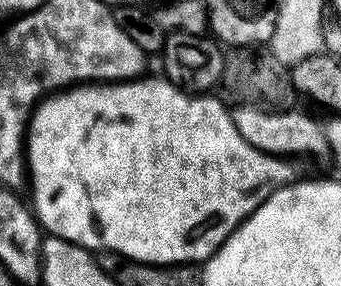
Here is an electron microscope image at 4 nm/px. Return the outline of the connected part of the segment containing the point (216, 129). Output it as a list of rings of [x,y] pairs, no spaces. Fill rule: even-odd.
[[[137,78],[137,79],[134,79],[134,80],[125,80],[125,81],[123,81],[123,82],[121,82],[121,83],[119,83],[119,84],[78,84],[78,85],[75,85],[75,86],[73,86],[73,87],[71,87],[71,88],[65,88],[65,89],[63,89],[63,90],[61,90],[61,91],[59,91],[59,92],[54,92],[54,93],[51,93],[51,94],[49,94],[49,95],[47,95],[47,96],[45,96],[45,97],[44,97],[44,99],[43,99],[43,100],[41,100],[41,101],[40,101],[40,103],[39,103],[39,104],[37,104],[37,105],[36,105],[36,107],[35,107],[35,108],[33,108],[33,109],[32,109],[32,118],[31,118],[31,120],[29,120],[29,121],[28,121],[28,131],[27,131],[27,133],[26,133],[26,176],[27,176],[27,179],[28,179],[28,180],[29,180],[29,181],[30,181],[30,188],[31,188],[31,184],[32,184],[32,202],[31,202],[31,200],[30,200],[30,208],[31,208],[31,210],[32,210],[32,212],[33,212],[33,213],[34,213],[34,215],[35,215],[35,217],[36,217],[36,219],[37,219],[37,221],[38,221],[38,223],[39,223],[39,225],[40,225],[40,227],[41,227],[41,229],[43,229],[43,231],[44,231],[44,232],[45,232],[45,233],[47,233],[47,235],[48,235],[48,236],[57,236],[57,237],[58,237],[58,238],[62,238],[62,239],[63,239],[63,240],[68,240],[68,241],[70,241],[70,243],[71,243],[71,244],[80,244],[80,245],[81,245],[81,246],[82,246],[82,247],[84,247],[84,248],[87,248],[87,249],[89,249],[89,250],[103,250],[103,251],[105,251],[105,252],[117,252],[117,253],[118,253],[118,254],[122,254],[122,255],[123,255],[123,256],[129,256],[129,258],[131,258],[131,259],[132,259],[132,260],[137,260],[137,261],[138,261],[138,262],[142,262],[142,263],[143,263],[143,264],[191,264],[191,265],[193,265],[193,266],[196,266],[196,265],[199,265],[199,264],[200,264],[200,263],[201,263],[201,262],[203,262],[203,261],[205,261],[205,260],[209,260],[209,259],[210,259],[210,258],[211,258],[211,256],[213,256],[213,254],[215,254],[215,253],[216,253],[216,252],[217,252],[217,250],[218,250],[218,249],[219,249],[219,248],[221,248],[221,246],[223,246],[223,245],[224,245],[224,243],[226,243],[226,241],[228,241],[228,239],[229,239],[229,238],[230,238],[230,234],[231,234],[231,233],[232,233],[232,232],[233,232],[233,231],[234,231],[234,230],[235,230],[235,229],[236,229],[236,227],[237,227],[237,226],[238,226],[238,225],[239,225],[239,224],[240,224],[240,223],[241,223],[241,222],[243,222],[243,220],[244,220],[244,219],[245,219],[245,218],[247,218],[247,217],[248,217],[248,216],[249,216],[249,215],[250,215],[250,214],[251,214],[251,212],[253,212],[253,210],[255,210],[255,209],[256,209],[256,208],[257,208],[257,207],[258,207],[258,206],[262,206],[262,202],[266,202],[266,198],[270,198],[270,194],[274,194],[274,193],[275,193],[275,192],[276,192],[276,191],[277,191],[277,190],[279,190],[279,188],[284,188],[284,187],[285,187],[285,186],[286,186],[286,185],[288,185],[288,184],[294,184],[294,183],[297,183],[297,180],[298,180],[298,175],[297,175],[297,176],[296,176],[296,168],[295,168],[295,166],[294,166],[294,165],[292,165],[292,164],[295,164],[295,163],[293,163],[293,161],[292,161],[292,160],[291,160],[291,159],[288,159],[288,158],[281,158],[281,157],[278,157],[278,156],[272,156],[272,155],[271,155],[271,154],[269,154],[269,153],[268,153],[268,152],[260,152],[260,151],[258,151],[258,149],[256,149],[256,148],[255,148],[255,147],[254,147],[254,146],[250,146],[250,145],[249,145],[249,144],[248,144],[248,143],[247,143],[247,142],[246,142],[246,138],[242,138],[242,134],[238,134],[238,126],[234,126],[234,122],[233,122],[233,121],[232,121],[232,114],[231,114],[231,111],[229,111],[229,109],[228,109],[228,108],[227,108],[227,107],[226,107],[226,104],[225,104],[225,101],[224,101],[224,100],[223,100],[223,99],[220,99],[220,98],[217,98],[217,100],[215,100],[215,98],[214,98],[214,97],[215,97],[215,95],[212,95],[212,94],[193,94],[193,93],[190,93],[190,92],[185,92],[185,91],[184,91],[184,89],[183,89],[183,88],[181,88],[181,87],[179,87],[179,86],[177,86],[177,85],[175,85],[175,84],[173,84],[173,83],[172,83],[172,81],[171,81],[171,80],[169,80],[169,79],[167,79],[167,78],[159,78],[159,79],[160,79],[160,80],[148,80],[148,79],[149,79],[149,78]]]

